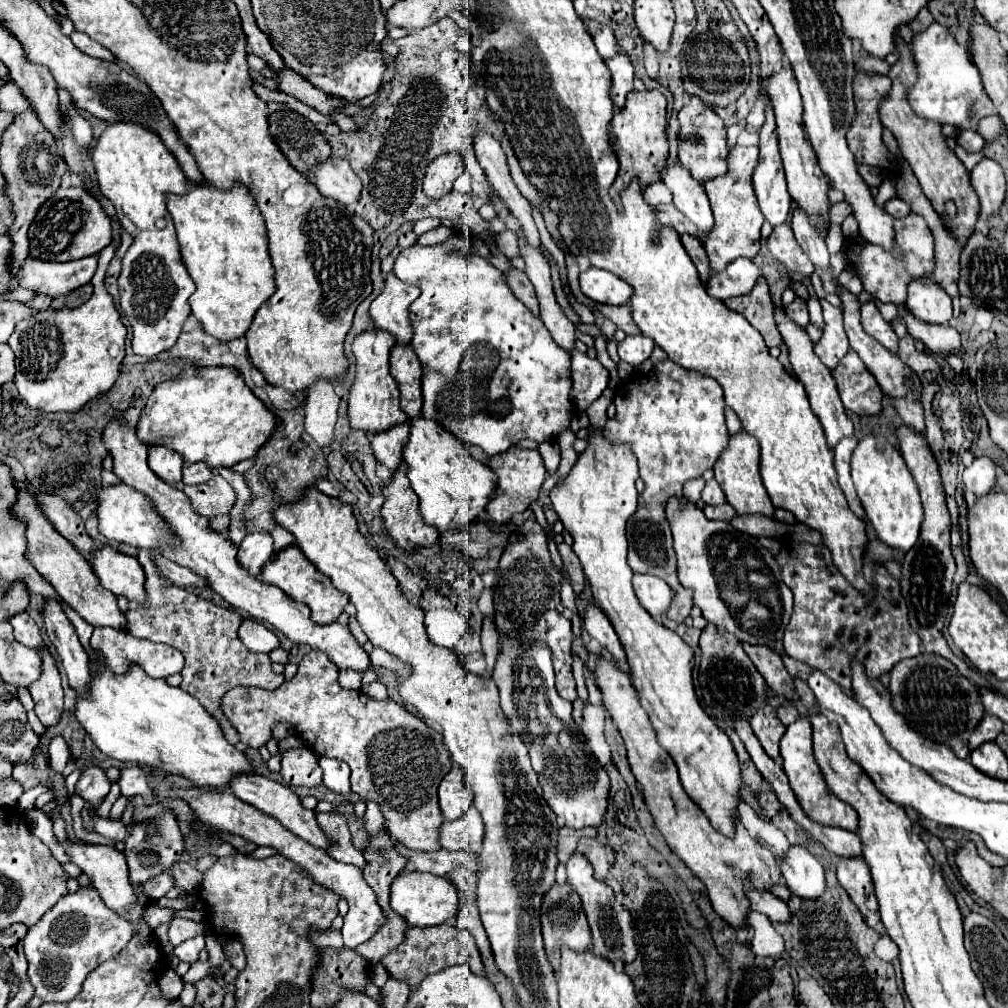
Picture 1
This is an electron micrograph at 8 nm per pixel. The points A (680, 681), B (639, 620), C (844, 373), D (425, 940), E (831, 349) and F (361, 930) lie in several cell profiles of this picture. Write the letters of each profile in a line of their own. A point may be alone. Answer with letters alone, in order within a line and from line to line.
A B
C
D
E
F

